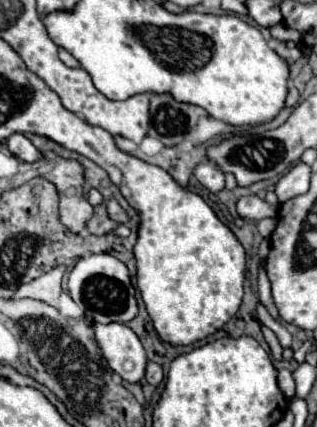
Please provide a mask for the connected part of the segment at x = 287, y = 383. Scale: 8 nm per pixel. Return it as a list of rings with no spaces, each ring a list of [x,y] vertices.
[[[280,368],[280,372],[278,372],[278,386],[280,386],[280,390],[286,396],[294,396],[294,378],[292,378],[290,370]]]

